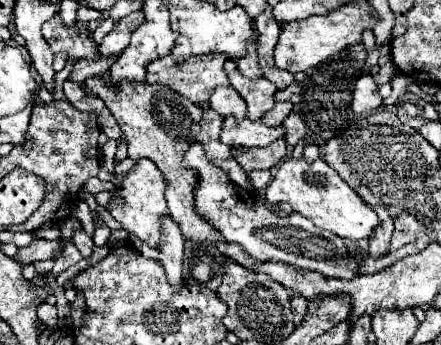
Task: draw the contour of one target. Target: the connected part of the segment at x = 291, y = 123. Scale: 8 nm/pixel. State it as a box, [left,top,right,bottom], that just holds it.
[283,113,307,145]

